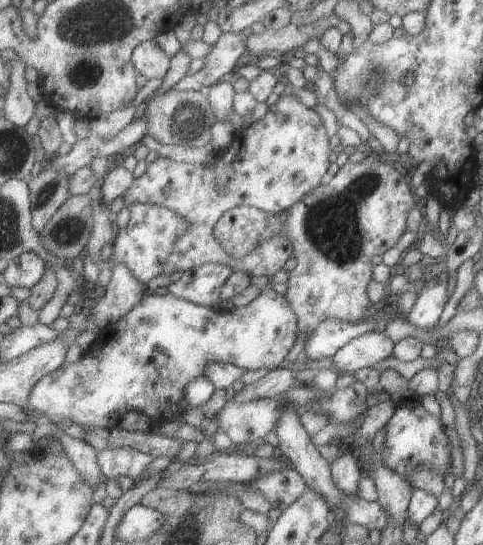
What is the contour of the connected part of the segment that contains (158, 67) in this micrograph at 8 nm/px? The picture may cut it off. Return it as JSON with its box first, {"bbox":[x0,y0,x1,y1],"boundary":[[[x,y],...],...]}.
{"bbox":[132,38,171,80],"boundary":[[[157,38],[142,42],[133,51],[132,63],[140,73],[140,80],[165,78],[171,68],[171,57]]]}

